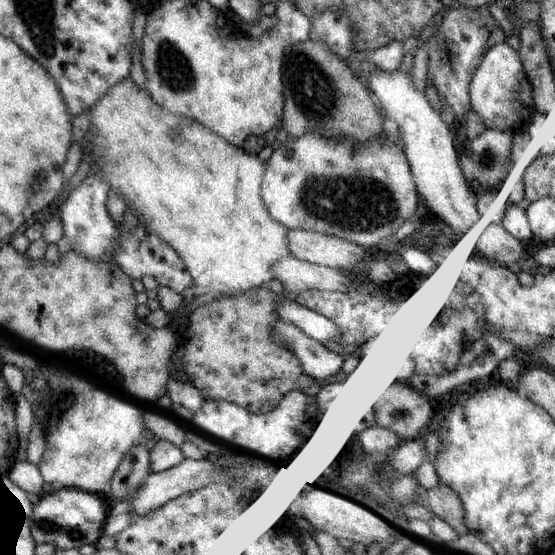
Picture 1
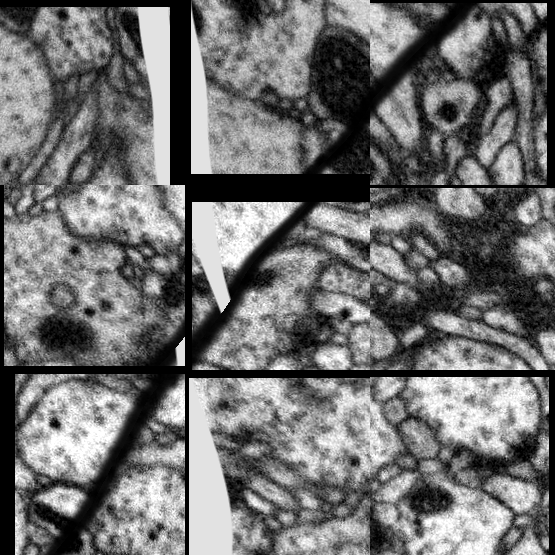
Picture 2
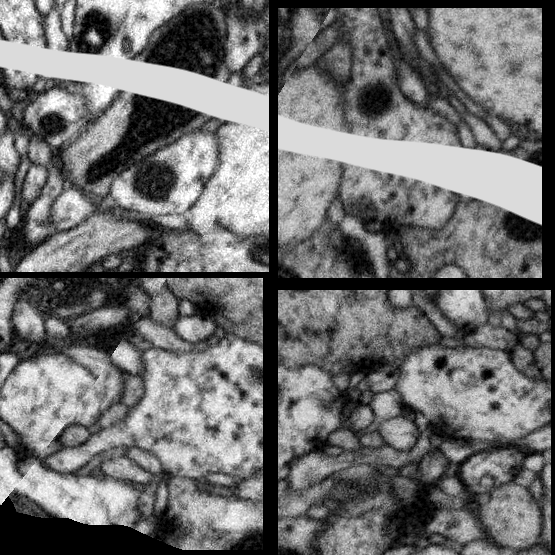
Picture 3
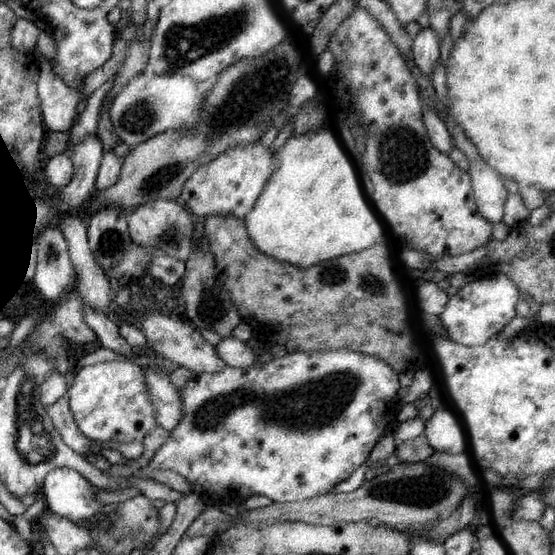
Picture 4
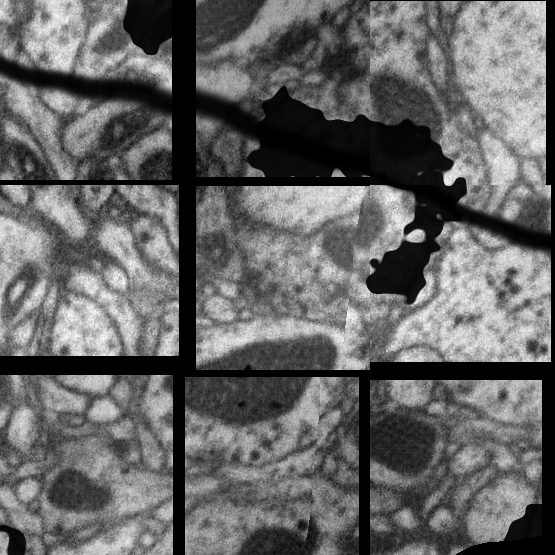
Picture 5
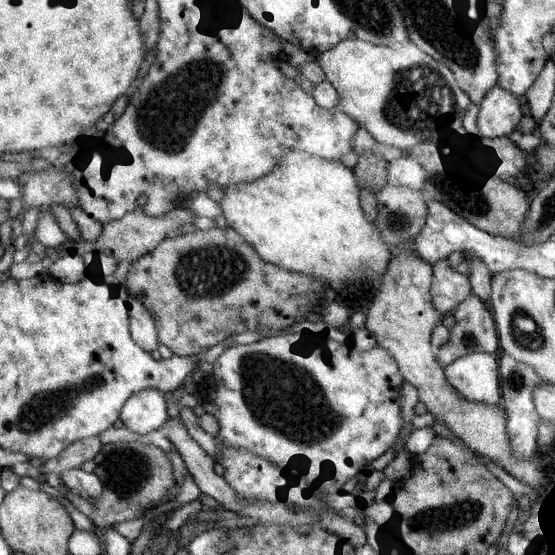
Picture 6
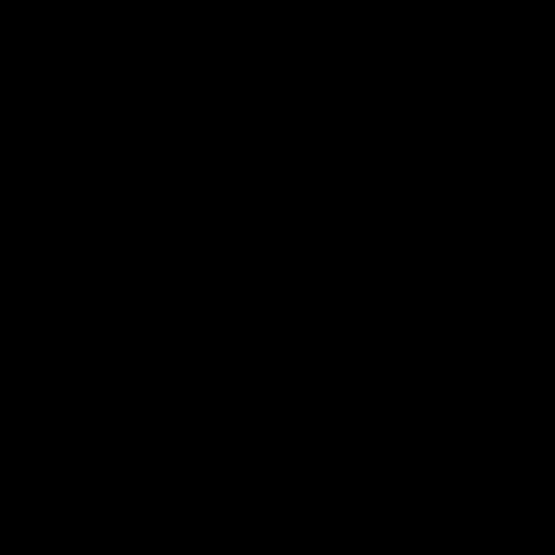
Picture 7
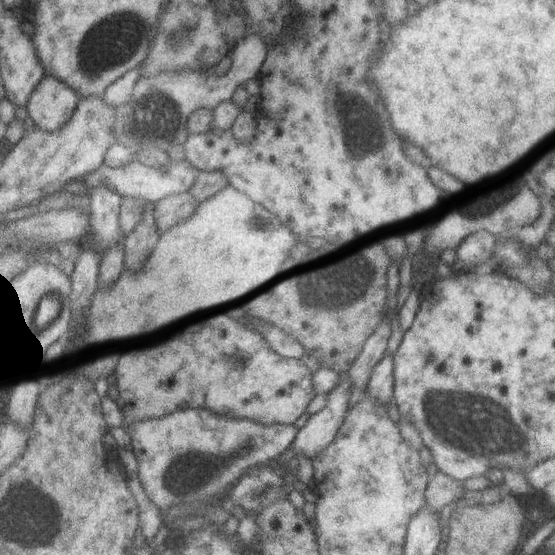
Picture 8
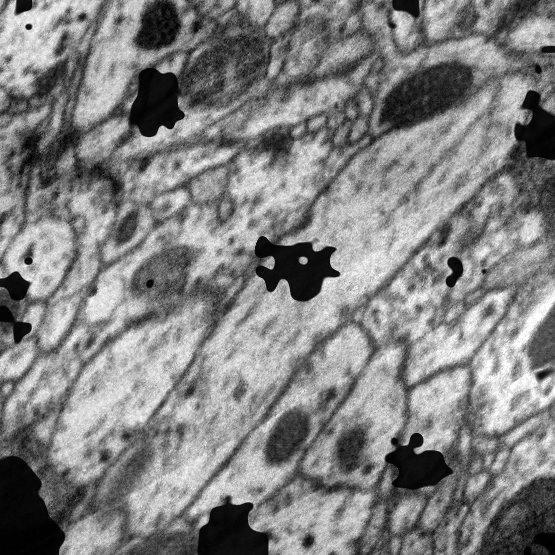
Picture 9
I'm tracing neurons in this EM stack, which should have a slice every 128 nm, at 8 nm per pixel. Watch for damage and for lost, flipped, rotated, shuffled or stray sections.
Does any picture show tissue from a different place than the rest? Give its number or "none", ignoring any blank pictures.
9

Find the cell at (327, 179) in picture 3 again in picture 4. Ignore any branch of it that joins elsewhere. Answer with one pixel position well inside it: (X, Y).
(327, 201)

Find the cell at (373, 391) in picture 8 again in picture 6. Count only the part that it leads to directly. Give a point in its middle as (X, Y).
(145, 411)

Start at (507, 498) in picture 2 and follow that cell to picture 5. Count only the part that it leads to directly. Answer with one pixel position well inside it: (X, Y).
(249, 393)

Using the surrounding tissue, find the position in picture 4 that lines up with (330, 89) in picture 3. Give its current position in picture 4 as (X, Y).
(363, 144)

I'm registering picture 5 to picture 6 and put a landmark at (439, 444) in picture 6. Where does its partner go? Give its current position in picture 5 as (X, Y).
(98, 417)

